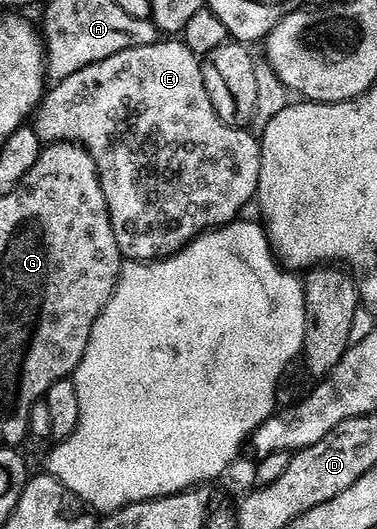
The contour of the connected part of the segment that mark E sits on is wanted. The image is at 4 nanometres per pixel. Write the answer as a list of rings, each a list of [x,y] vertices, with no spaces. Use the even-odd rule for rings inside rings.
[[[168,38],[163,42],[134,50],[122,50],[122,54],[114,54],[114,58],[106,58],[86,70],[78,70],[78,74],[72,74],[70,78],[53,83],[45,91],[40,107],[36,109],[34,119],[30,124],[45,145],[79,144],[90,154],[90,158],[94,158],[94,166],[100,175],[102,194],[106,194],[106,206],[110,214],[110,222],[114,226],[114,238],[118,238],[120,254],[125,261],[161,261],[176,255],[187,244],[191,244],[196,237],[217,228],[223,228],[225,224],[233,223],[243,213],[240,211],[251,200],[253,203],[257,199],[260,190],[260,175],[262,174],[260,140],[252,137],[251,131],[231,128],[222,122],[222,118],[218,118],[214,110],[214,102],[210,102],[210,94],[206,90],[201,57],[193,54],[179,39]]]

